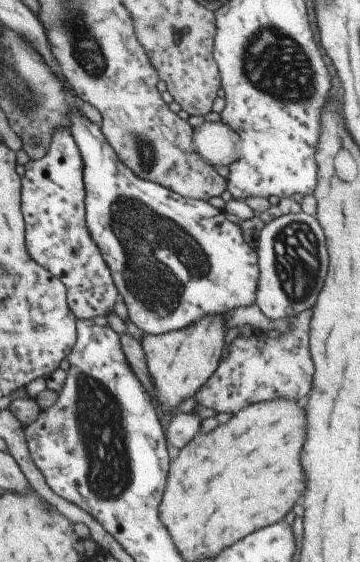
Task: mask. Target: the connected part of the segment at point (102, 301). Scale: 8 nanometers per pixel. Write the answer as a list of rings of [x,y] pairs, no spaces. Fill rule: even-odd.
[[[54,127],[52,142],[42,159],[26,163],[26,173],[21,178],[21,213],[25,222],[26,248],[30,257],[50,271],[66,287],[67,305],[77,319],[108,317],[114,309],[114,303],[120,299],[114,286],[110,269],[92,239],[85,219],[85,186],[83,181],[83,160],[66,127]]]

